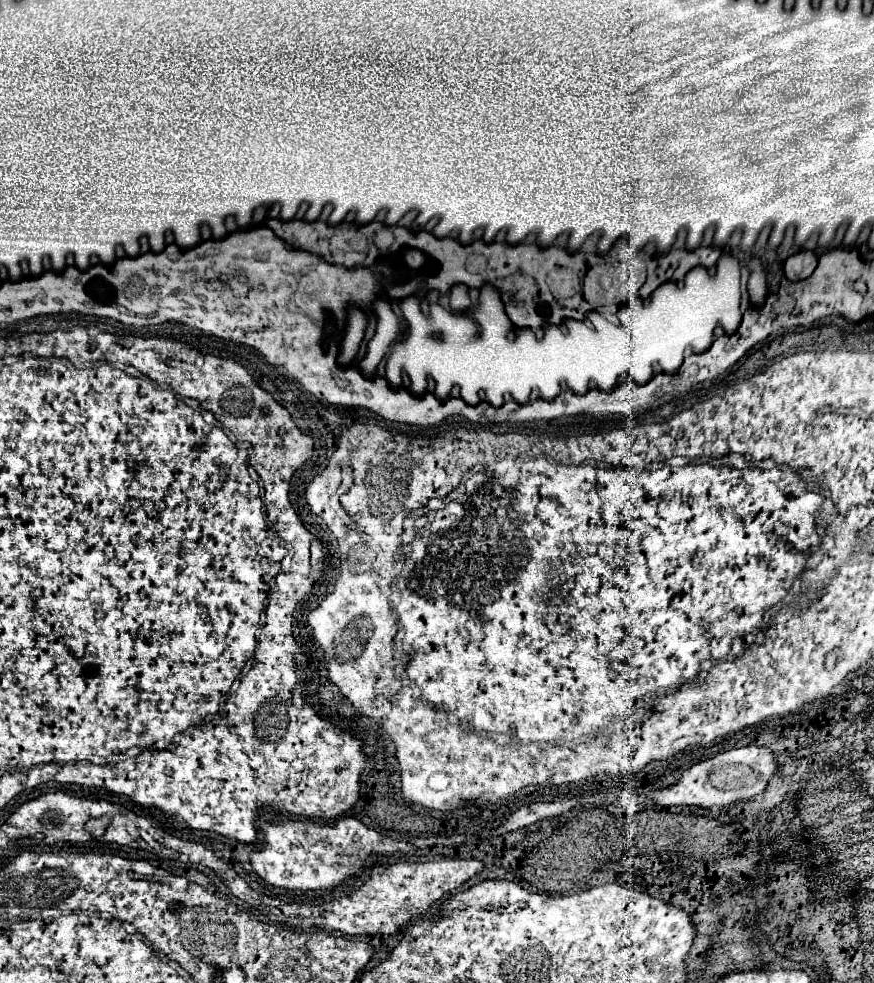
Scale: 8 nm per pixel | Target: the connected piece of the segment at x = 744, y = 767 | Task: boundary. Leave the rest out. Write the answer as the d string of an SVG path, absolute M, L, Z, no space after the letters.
M741 747L719 753L711 759L699 761L683 775L667 785L651 789L651 799L659 803L659 807L703 807L703 811L715 809L715 805L729 805L733 801L747 801L753 795L765 791L767 781L779 771L777 759L767 747Z

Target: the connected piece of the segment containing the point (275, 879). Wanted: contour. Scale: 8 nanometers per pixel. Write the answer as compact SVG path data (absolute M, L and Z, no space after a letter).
M343 817L333 823L273 821L259 823L259 827L263 833L263 847L255 851L249 861L261 879L283 889L307 891L335 887L355 875L363 867L367 855L407 853L414 848L408 842L379 835L353 817Z

